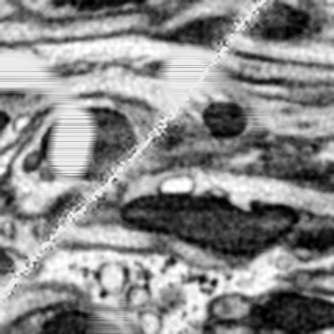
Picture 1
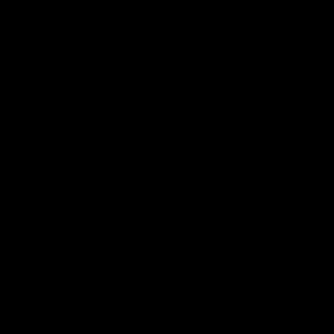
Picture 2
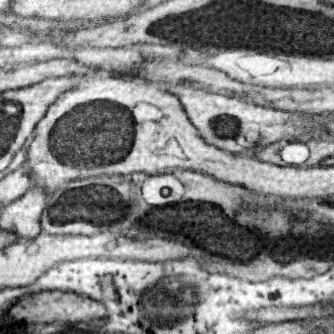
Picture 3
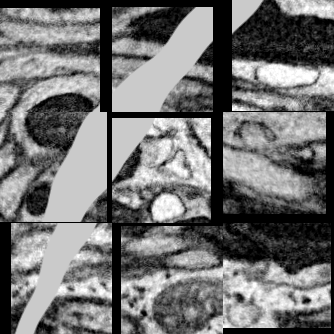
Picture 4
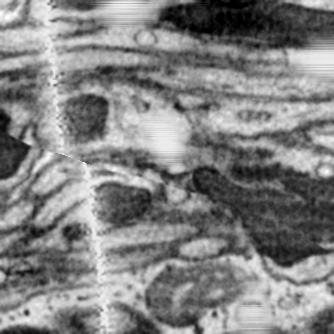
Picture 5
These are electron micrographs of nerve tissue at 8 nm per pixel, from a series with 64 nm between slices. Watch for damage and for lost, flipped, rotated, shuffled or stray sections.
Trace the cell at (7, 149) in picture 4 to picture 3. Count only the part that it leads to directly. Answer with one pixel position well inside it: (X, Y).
(10, 189)

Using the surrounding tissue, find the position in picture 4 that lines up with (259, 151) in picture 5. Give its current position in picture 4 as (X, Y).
(277, 162)

